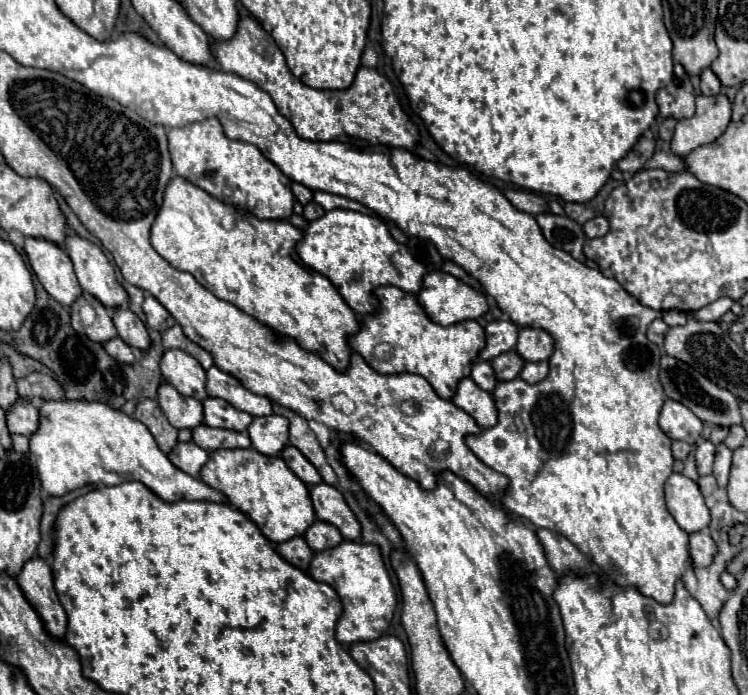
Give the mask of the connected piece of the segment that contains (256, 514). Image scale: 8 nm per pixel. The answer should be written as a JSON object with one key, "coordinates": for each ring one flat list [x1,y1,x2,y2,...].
{"coordinates":[[253,447,217,449,209,453,209,461,201,469,201,479,209,487,225,493,229,503,251,517,251,521,259,525,261,533,273,543,301,537,317,521,309,487,285,465,281,457,267,457]]}

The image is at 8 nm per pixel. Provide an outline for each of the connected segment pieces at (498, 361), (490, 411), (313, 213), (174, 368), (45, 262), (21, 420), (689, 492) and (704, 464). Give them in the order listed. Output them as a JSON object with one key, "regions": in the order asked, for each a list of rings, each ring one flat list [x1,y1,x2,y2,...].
{"regions":[[[507,351,507,353,501,353,499,357,491,359,491,367,495,371,497,381,511,381,519,375,519,371,523,367,523,359,515,351]],[[465,377,463,381,459,381,451,401,457,407,461,407,467,415,471,415,481,429,493,427,497,423,497,407,491,393,477,387,471,377]],[[311,201,311,203,307,203,305,205,305,211,303,211,303,217,307,219,307,221,313,221,313,219,319,219,319,217,323,217,323,207,319,205,319,203,315,203,315,201]],[[181,349,165,351,161,359,161,373,169,385,173,385,183,397,207,399,205,393,205,369,201,363]],[[25,239,25,253,29,263,45,287,45,291,55,297,63,307,71,307,75,299,81,297,83,289,75,277,73,263,69,255,55,243,43,239]],[[19,399,7,413,7,427,11,433,31,437,39,429,39,411,27,399]],[[671,473,665,481,665,503,677,525,687,531,701,531,709,525,709,509,695,481,683,473]],[[699,441,697,443,697,453,695,453,695,459,697,459,697,473,699,477,703,475,711,475,711,469,713,469,713,457,715,457,715,445,711,441]]]}

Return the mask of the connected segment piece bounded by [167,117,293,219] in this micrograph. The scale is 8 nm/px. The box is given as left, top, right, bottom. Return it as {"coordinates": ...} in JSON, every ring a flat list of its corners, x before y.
{"coordinates":[[211,117,167,131,175,175,189,179,213,197,241,207,259,219,289,219,293,213,291,179,271,163,255,145,225,137,221,123]]}

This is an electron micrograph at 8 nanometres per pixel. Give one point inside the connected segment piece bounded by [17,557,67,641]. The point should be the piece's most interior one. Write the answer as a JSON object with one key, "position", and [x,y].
{"position":[35,579]}

